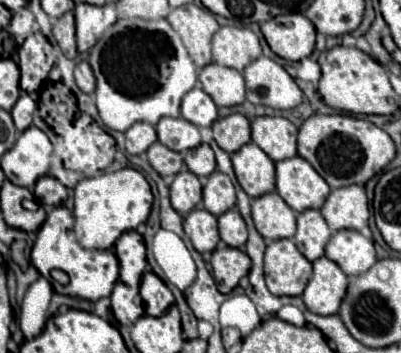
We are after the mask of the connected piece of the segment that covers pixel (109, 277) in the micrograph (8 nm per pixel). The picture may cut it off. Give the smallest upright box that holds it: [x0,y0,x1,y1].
[31,206,119,300]

